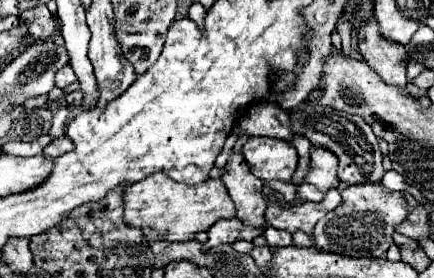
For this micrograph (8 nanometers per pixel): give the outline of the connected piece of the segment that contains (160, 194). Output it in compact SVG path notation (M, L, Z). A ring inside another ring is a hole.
M159 172L149 176L147 180L141 180L139 184L131 184L131 188L127 188L125 192L125 222L131 226L137 226L145 232L147 240L191 240L197 232L207 232L217 220L221 218L233 218L235 216L235 204L227 194L227 188L221 180L205 180L203 184L175 184L175 180L171 180L167 174Z

